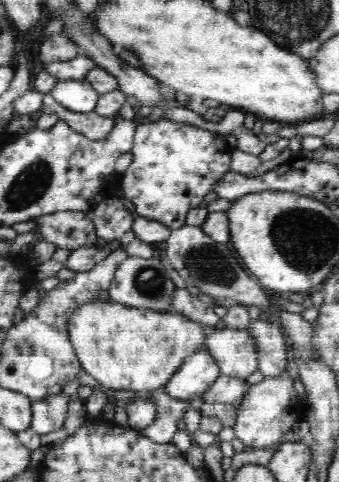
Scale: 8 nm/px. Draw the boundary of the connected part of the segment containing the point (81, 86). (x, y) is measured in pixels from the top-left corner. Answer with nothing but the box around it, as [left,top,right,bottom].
[50,78,101,112]

